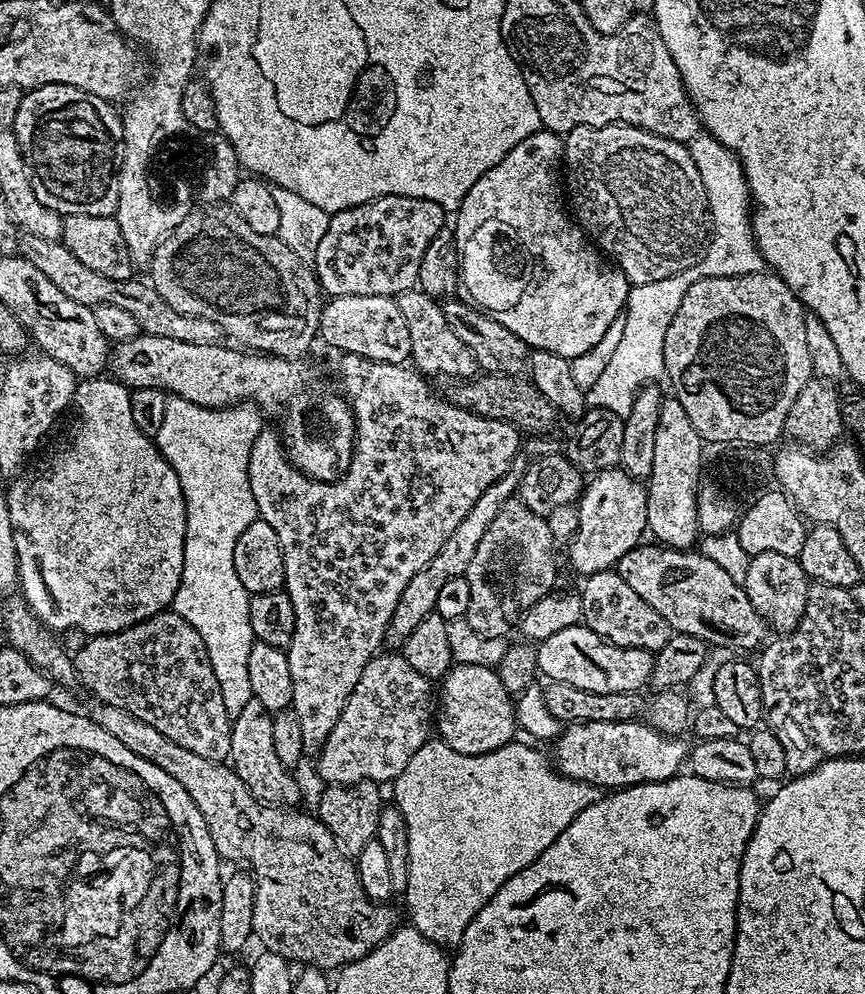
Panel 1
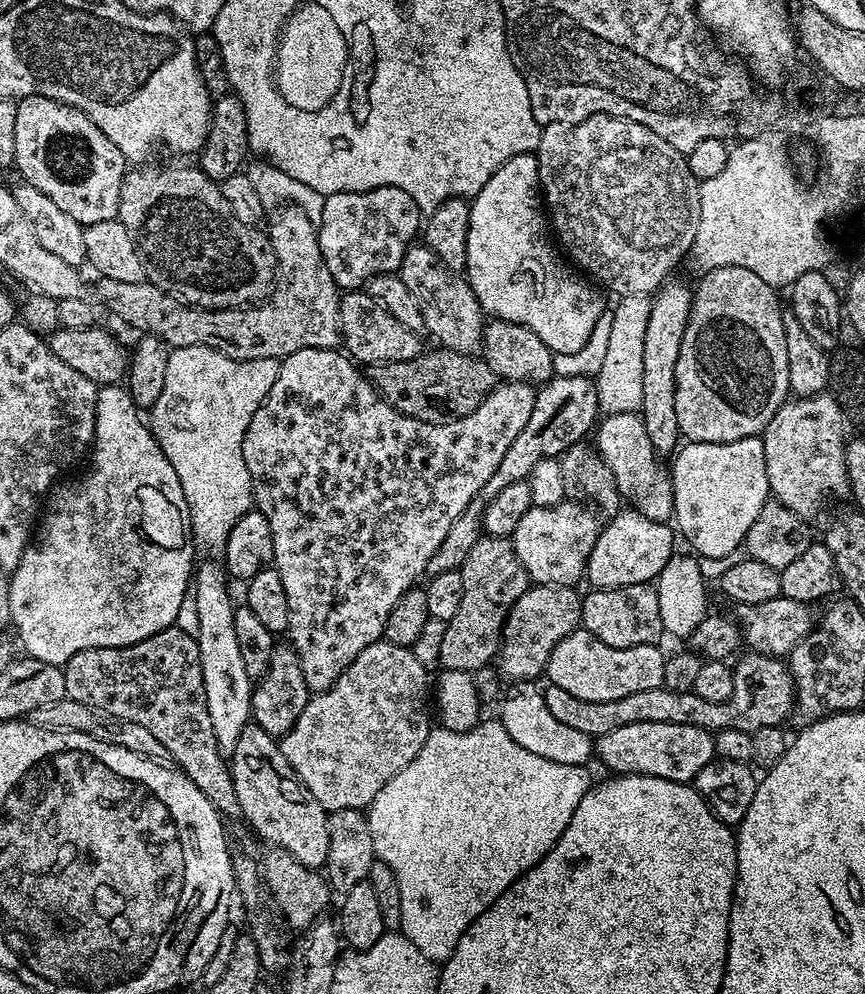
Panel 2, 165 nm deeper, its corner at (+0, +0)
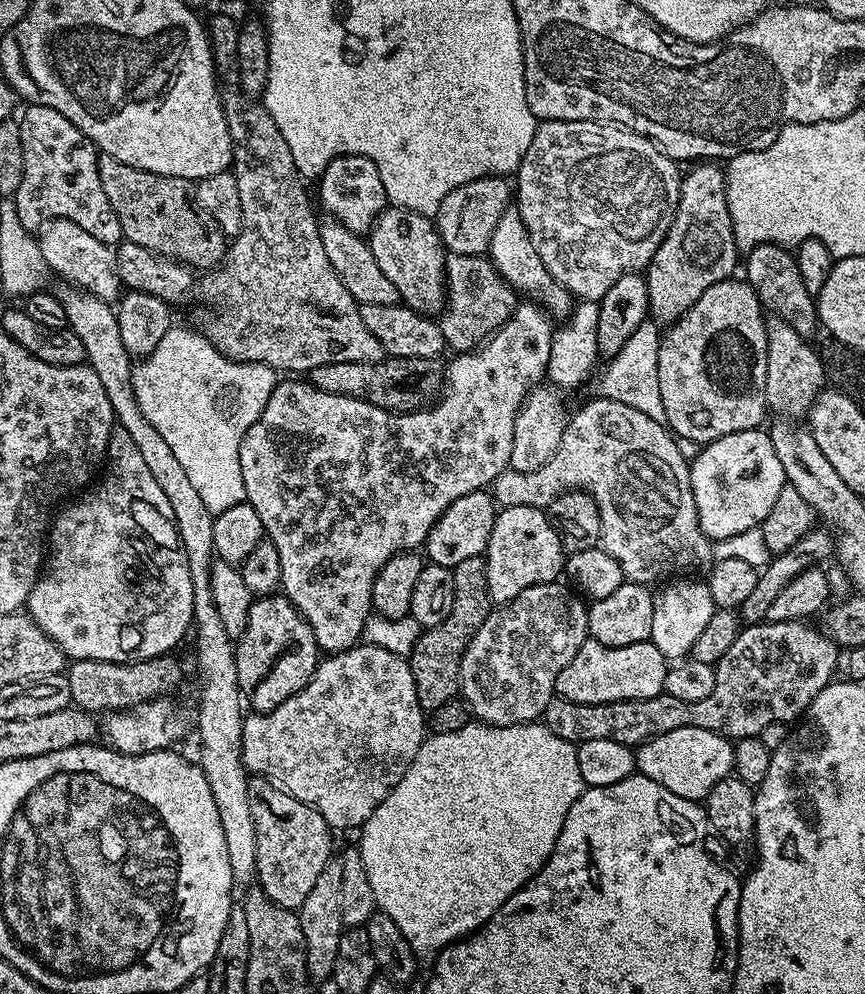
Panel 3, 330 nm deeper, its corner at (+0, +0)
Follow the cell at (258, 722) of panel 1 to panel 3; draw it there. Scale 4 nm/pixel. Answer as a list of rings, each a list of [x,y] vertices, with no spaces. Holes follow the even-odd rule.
[[[253,775],[248,782],[250,811],[257,834],[256,873],[258,886],[283,908],[299,910],[306,902],[322,866],[333,855],[332,836],[328,824],[318,809],[304,804],[284,791],[278,784]]]

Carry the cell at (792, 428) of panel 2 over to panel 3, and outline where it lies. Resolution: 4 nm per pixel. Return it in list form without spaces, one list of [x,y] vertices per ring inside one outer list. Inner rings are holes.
[[[774,315],[767,317],[768,325],[766,334],[768,335],[768,349],[766,350],[766,398],[768,407],[780,418],[800,418],[811,409],[817,396],[820,395],[826,384],[826,373],[824,371],[824,361],[821,360],[819,351],[811,348],[809,341],[790,322]]]

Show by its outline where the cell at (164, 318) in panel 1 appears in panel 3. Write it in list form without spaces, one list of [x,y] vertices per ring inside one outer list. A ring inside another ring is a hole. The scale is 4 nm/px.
[[[239,90],[223,93],[222,103],[224,105],[224,117],[228,123],[230,138],[232,139],[232,168],[238,182],[238,199],[242,202],[242,230],[231,241],[219,267],[211,274],[205,275],[208,277],[201,284],[199,281],[198,296],[200,292],[200,300],[204,303],[204,309],[200,312],[198,331],[224,356],[251,364],[268,364],[280,374],[292,374],[292,342],[294,342],[294,350],[308,350],[304,356],[324,358],[322,362],[318,362],[318,366],[326,366],[334,362],[378,362],[385,359],[386,353],[378,342],[378,338],[374,338],[374,334],[370,334],[370,330],[366,330],[366,322],[362,322],[360,305],[352,297],[350,290],[346,290],[346,286],[342,286],[342,278],[338,278],[338,274],[334,274],[334,266],[330,266],[330,258],[326,258],[326,249],[322,247],[322,238],[319,236],[318,242],[314,242],[312,238],[300,236],[292,228],[292,171],[296,167],[294,166],[294,154],[290,154],[290,146],[286,146],[286,138],[282,138],[282,130],[278,130],[278,122],[274,122],[274,118],[266,111],[263,103],[245,96]]]

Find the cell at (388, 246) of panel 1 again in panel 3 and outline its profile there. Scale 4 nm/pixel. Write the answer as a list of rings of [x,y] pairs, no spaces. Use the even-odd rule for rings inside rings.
[[[336,156],[330,162],[330,166],[326,166],[324,173],[319,176],[318,184],[320,184],[320,200],[318,196],[319,207],[321,209],[324,207],[328,211],[325,213],[342,226],[346,226],[346,230],[357,234],[371,232],[372,223],[384,213],[385,208],[389,207],[386,186],[382,186],[382,178],[378,174],[378,166],[374,166],[374,162],[370,162],[370,158],[366,158],[365,156]]]

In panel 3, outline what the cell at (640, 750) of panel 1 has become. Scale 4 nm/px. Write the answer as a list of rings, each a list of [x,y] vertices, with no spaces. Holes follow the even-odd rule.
[[[682,726],[666,734],[658,734],[635,749],[635,771],[641,776],[666,786],[670,794],[697,802],[707,801],[710,790],[726,777],[733,775],[733,741],[720,736],[714,730],[702,730],[698,726]]]

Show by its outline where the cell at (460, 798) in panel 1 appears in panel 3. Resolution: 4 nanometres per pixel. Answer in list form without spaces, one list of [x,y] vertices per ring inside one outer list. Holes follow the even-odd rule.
[[[469,722],[461,729],[450,730],[449,733],[437,732],[424,739],[418,754],[414,754],[414,762],[410,762],[406,774],[402,774],[394,790],[386,794],[386,798],[374,810],[374,814],[370,814],[370,818],[358,832],[360,857],[366,866],[366,878],[370,878],[370,890],[374,890],[376,907],[390,918],[394,918],[394,922],[398,922],[402,938],[410,942],[412,952],[421,965],[435,964],[440,951],[483,928],[484,923],[502,906],[502,902],[506,902],[506,898],[510,898],[540,873],[540,868],[554,850],[554,842],[558,842],[558,834],[562,834],[562,822],[566,822],[570,806],[574,806],[574,802],[586,787],[579,770],[576,751],[577,745],[566,742],[566,738],[558,738],[558,734],[554,734],[554,730],[550,730],[542,722],[510,726]]]

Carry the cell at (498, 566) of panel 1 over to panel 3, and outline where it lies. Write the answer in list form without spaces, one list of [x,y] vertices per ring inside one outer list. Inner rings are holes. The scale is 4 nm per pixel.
[[[483,555],[463,559],[456,568],[452,569],[452,573],[454,574],[454,607],[450,609],[446,622],[442,622],[436,628],[423,629],[410,655],[414,686],[418,690],[418,702],[426,710],[433,710],[442,706],[443,703],[457,699],[460,690],[460,663],[466,653],[467,644],[474,638],[474,634],[478,633],[479,627],[486,621],[489,612],[494,608],[491,598],[488,597]]]

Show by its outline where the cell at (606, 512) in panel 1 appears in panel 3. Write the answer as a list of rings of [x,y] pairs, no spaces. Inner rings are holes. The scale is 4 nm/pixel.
[[[510,506],[509,508],[500,508],[497,511],[488,548],[483,552],[483,558],[486,566],[488,597],[491,598],[493,605],[497,606],[510,603],[516,595],[521,594],[527,587],[559,581],[565,571],[566,553],[560,541],[560,535],[549,520],[545,509],[534,506]]]

